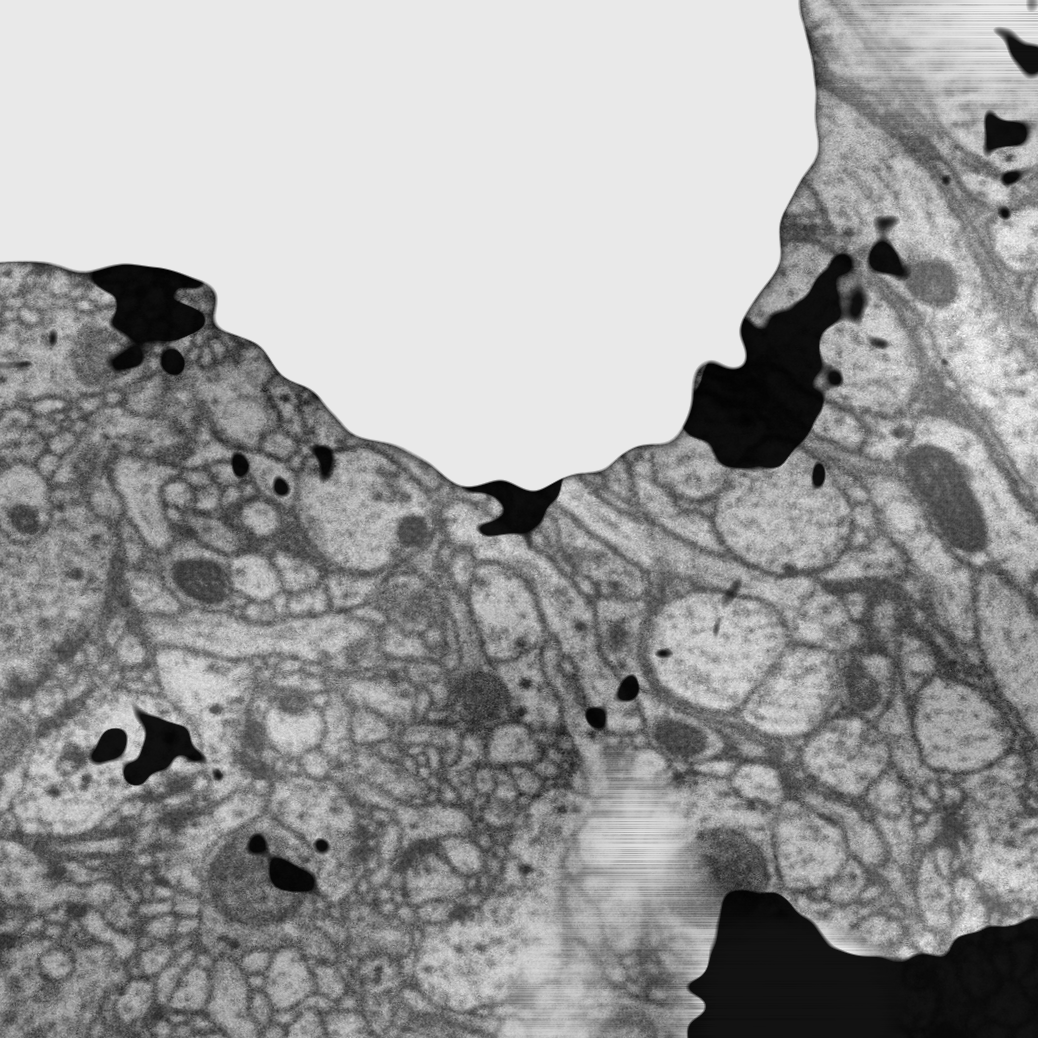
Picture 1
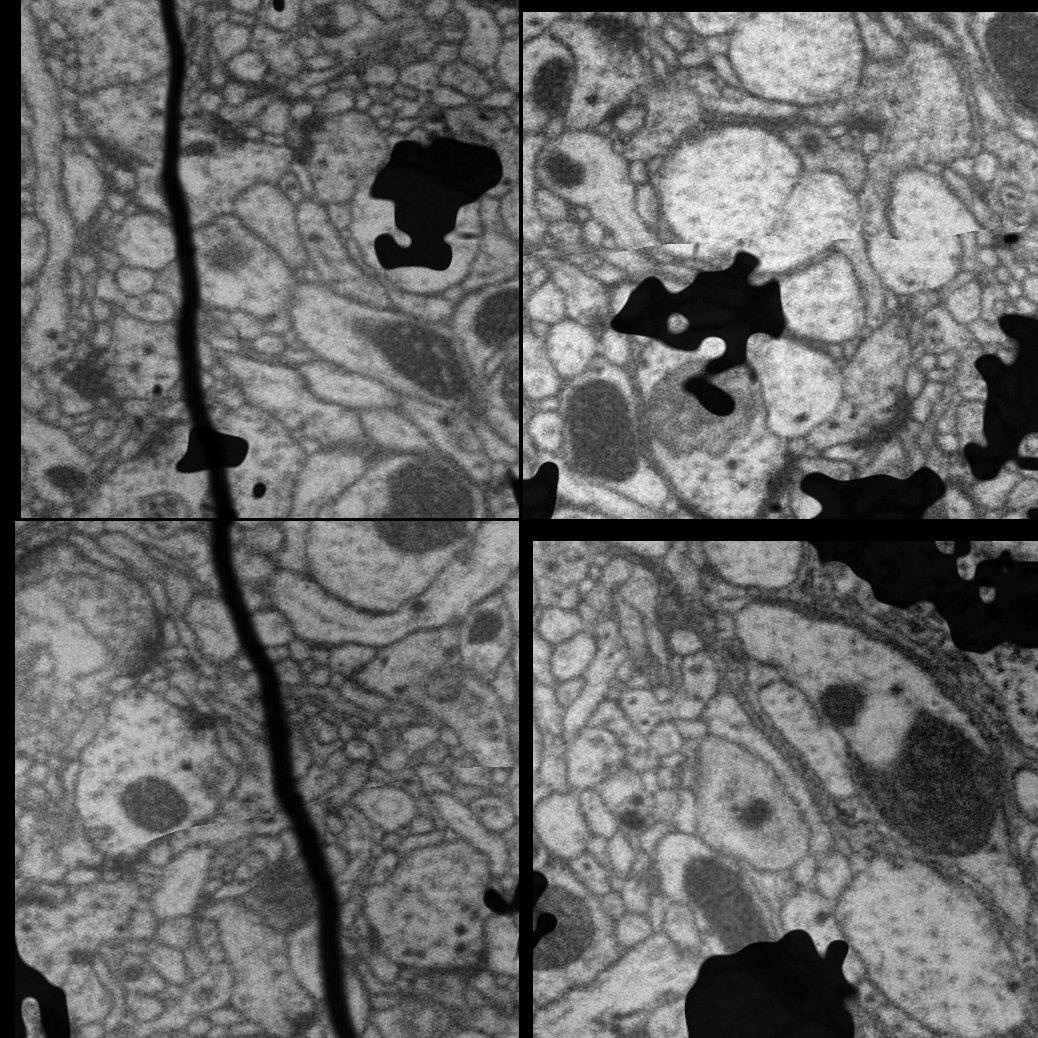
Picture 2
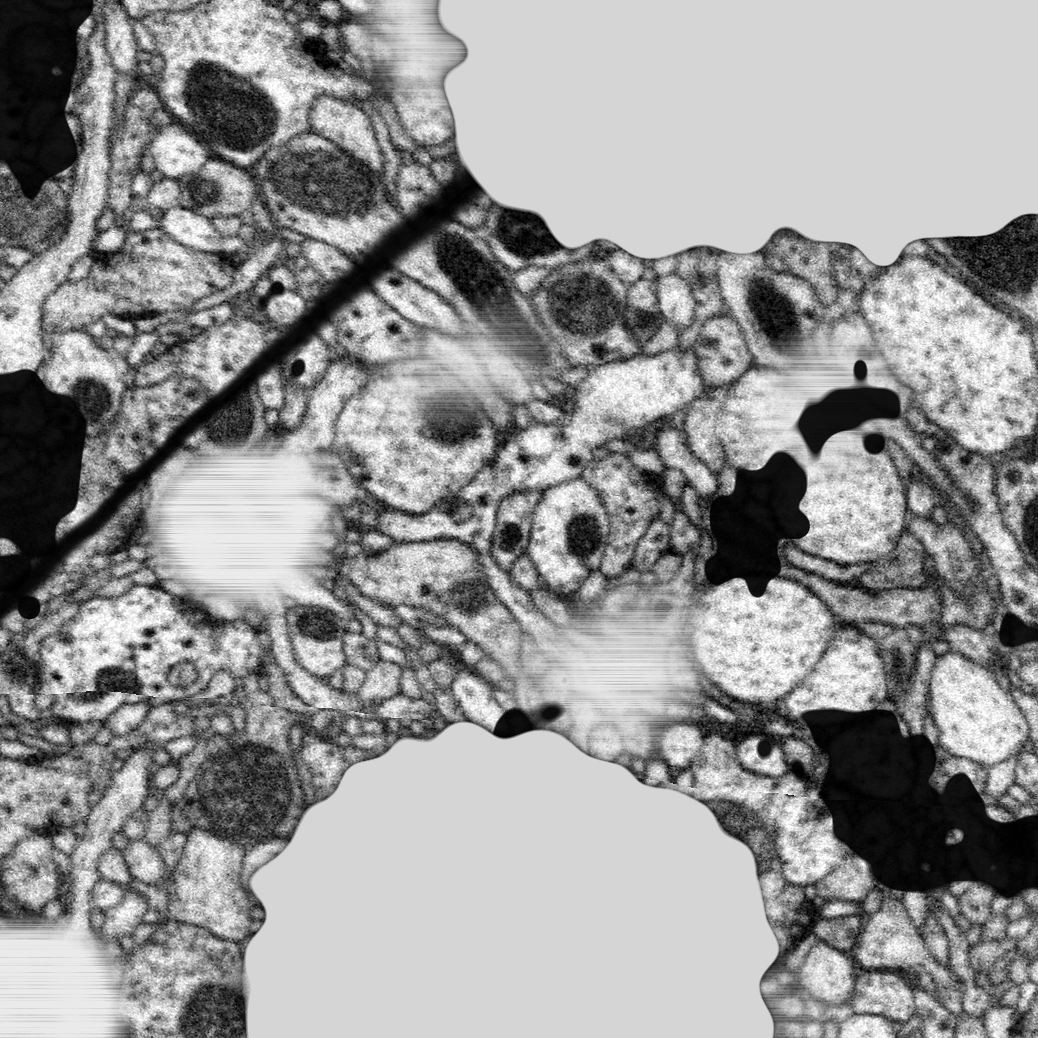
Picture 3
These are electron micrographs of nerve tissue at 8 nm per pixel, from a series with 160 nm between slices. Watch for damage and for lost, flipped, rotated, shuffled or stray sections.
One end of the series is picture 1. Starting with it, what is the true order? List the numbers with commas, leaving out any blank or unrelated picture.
1, 3, 2

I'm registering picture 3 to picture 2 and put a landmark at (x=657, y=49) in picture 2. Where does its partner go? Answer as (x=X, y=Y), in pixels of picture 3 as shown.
(x=694, y=492)

